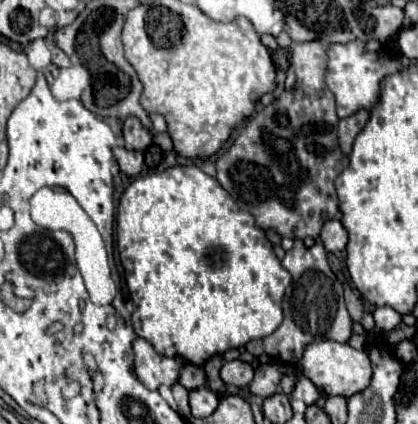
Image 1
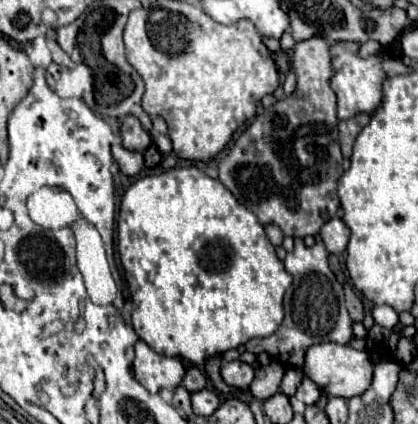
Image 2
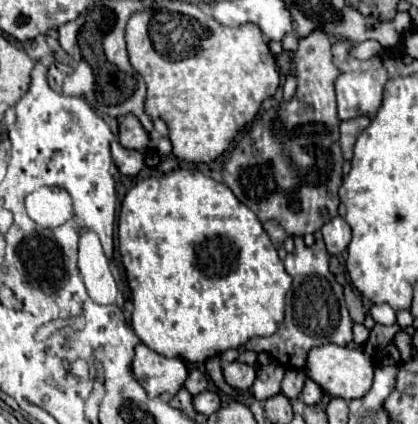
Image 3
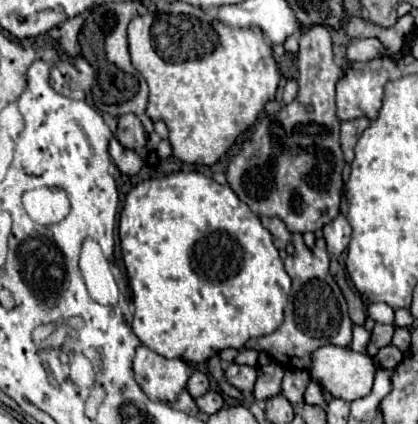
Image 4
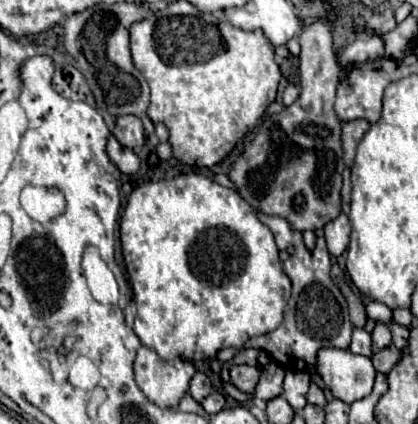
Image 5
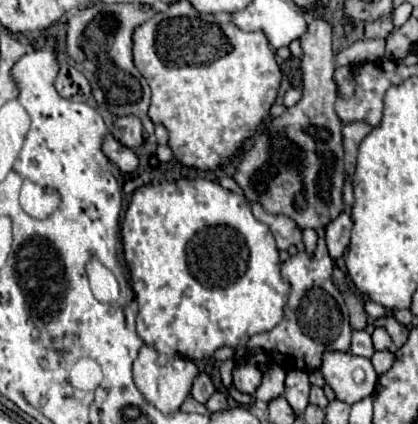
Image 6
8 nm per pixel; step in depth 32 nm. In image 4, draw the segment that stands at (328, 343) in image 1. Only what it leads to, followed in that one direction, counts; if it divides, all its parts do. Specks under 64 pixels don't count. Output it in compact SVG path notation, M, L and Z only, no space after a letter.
M334 344L316 348L312 352L312 364L310 364L310 376L312 380L316 380L324 390L328 390L334 398L342 398L346 402L364 398L370 390L372 390L372 382L374 382L374 360L368 354L362 352L354 352L352 348L340 348Z

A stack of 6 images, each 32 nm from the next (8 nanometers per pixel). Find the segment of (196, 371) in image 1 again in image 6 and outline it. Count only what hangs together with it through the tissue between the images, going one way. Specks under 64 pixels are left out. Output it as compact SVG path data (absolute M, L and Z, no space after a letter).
M198 374L198 376L194 378L194 384L192 384L192 392L190 392L190 396L204 404L204 402L208 400L208 396L212 396L212 392L214 392L214 384L212 384L210 376L208 376L208 374Z

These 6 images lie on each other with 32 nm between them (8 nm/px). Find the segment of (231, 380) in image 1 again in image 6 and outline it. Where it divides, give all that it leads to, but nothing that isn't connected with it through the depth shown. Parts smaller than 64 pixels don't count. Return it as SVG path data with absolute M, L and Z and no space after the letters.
M240 364L240 366L234 366L232 370L232 384L244 392L244 394L254 394L256 388L260 386L260 368L256 364Z

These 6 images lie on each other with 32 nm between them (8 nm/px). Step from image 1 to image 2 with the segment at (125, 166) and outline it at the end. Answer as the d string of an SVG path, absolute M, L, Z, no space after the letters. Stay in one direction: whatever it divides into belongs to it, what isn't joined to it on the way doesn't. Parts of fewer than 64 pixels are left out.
M114 144L114 146L112 146L112 154L114 154L114 160L118 162L122 174L126 174L126 176L136 176L136 174L142 170L144 158L142 158L140 152L126 150L124 146Z

